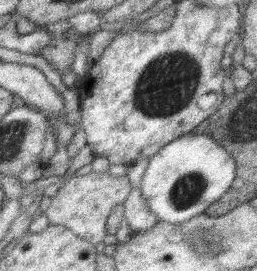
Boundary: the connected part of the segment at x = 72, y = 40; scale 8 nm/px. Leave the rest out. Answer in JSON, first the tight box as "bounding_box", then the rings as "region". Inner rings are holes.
{"bounding_box":[41,21,89,71],"region":[[[59,21],[45,27],[53,35],[53,43],[41,51],[43,59],[57,71],[73,71],[81,43],[89,43],[89,37],[73,27],[71,21]]]}

